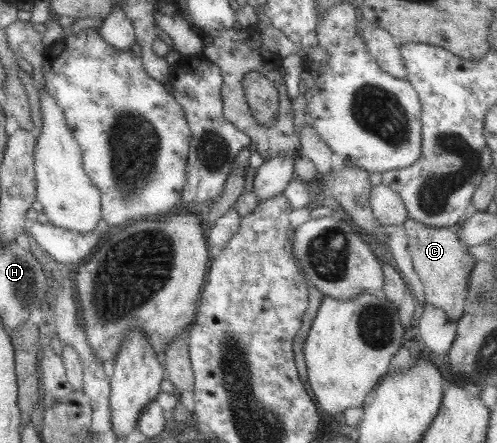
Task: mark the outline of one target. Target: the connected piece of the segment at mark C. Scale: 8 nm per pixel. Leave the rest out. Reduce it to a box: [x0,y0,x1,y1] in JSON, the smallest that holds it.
[401,217,476,321]

